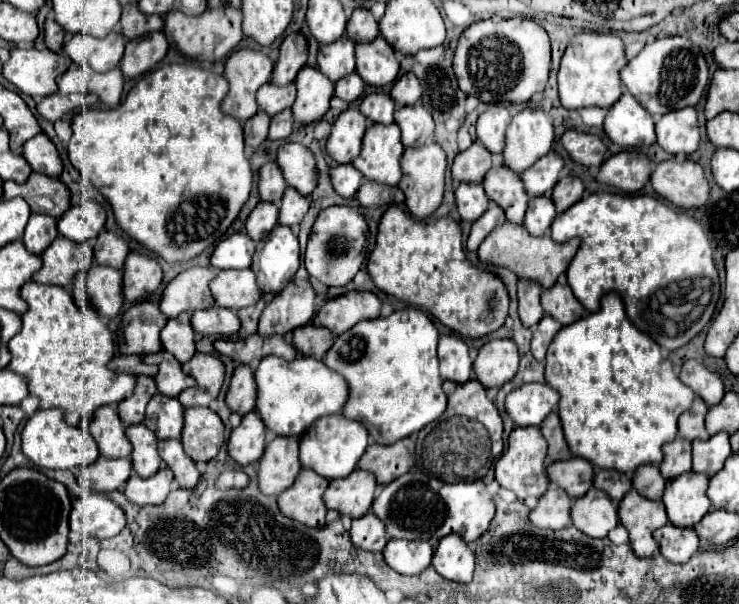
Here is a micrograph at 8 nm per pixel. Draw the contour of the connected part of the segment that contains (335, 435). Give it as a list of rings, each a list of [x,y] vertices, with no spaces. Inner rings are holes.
[[[334,414],[334,416],[324,416],[322,420],[316,420],[306,434],[300,440],[300,460],[304,468],[314,468],[320,476],[328,480],[344,478],[356,470],[356,464],[360,456],[364,454],[368,446],[368,430],[364,424],[356,420],[344,418],[344,414]]]

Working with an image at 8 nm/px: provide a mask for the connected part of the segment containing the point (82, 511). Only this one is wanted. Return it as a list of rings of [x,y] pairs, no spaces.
[[[88,494],[72,502],[70,528],[92,538],[112,538],[126,526],[124,510],[106,494]]]

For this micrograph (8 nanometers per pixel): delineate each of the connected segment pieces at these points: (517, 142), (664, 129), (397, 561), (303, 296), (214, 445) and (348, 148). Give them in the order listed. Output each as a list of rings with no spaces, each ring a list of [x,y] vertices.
[[[524,108],[506,130],[504,164],[522,174],[552,148],[554,138],[554,124],[548,114],[540,108]]]
[[[682,108],[660,116],[656,122],[658,144],[668,154],[692,154],[700,144],[696,108]]]
[[[392,538],[384,548],[384,560],[398,574],[420,574],[430,566],[432,546],[422,540]]]
[[[292,280],[282,292],[274,296],[274,300],[264,308],[258,324],[260,336],[270,334],[288,334],[298,326],[310,324],[316,312],[316,290],[308,280],[296,282]]]
[[[186,408],[182,444],[194,462],[216,458],[224,444],[224,424],[220,416],[210,408]]]
[[[356,106],[348,108],[332,124],[332,132],[326,144],[328,154],[340,164],[352,162],[360,154],[364,132],[366,132],[366,116]]]

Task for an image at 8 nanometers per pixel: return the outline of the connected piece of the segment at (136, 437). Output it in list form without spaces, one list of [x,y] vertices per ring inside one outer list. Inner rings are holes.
[[[134,424],[126,428],[126,436],[132,442],[132,468],[136,470],[136,474],[140,474],[142,478],[150,478],[154,476],[154,472],[160,470],[162,458],[158,454],[158,440],[154,436],[154,432],[150,432],[144,424]]]

